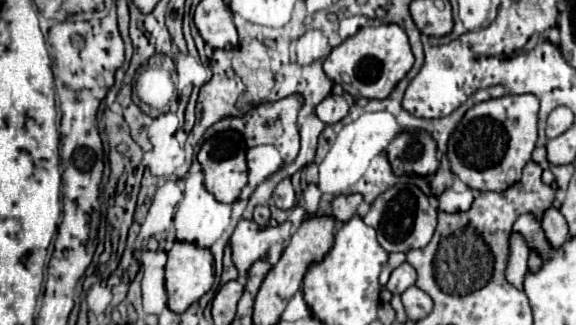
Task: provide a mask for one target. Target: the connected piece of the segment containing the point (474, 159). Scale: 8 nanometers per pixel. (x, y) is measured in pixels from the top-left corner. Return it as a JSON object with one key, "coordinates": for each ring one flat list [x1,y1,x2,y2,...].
{"coordinates":[[508,94,502,98,494,98,494,100,472,106,448,142,448,160,450,160,452,172,464,184,468,184,480,192,488,192,488,190,500,192,500,190,506,190,508,186,516,184,520,180,522,168,526,166,526,162,532,156,532,150,534,150,534,144,538,138,539,107,539,100,534,94,520,94,520,96]]}

